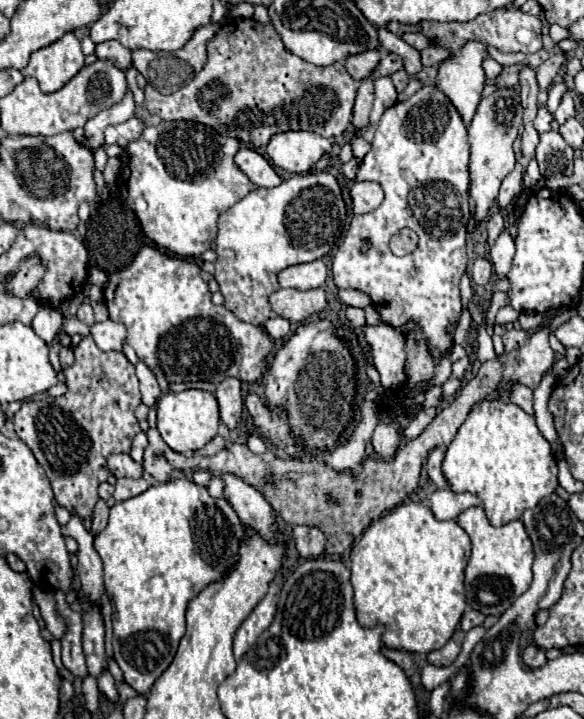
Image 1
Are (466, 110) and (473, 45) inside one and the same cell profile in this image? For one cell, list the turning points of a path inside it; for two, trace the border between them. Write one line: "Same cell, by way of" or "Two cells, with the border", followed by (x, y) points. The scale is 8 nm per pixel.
Same cell, by way of (461, 78)

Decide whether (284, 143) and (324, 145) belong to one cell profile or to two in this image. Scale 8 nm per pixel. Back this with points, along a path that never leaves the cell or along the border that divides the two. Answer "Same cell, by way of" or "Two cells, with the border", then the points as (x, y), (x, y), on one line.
Same cell, by way of (302, 157), (320, 142)

